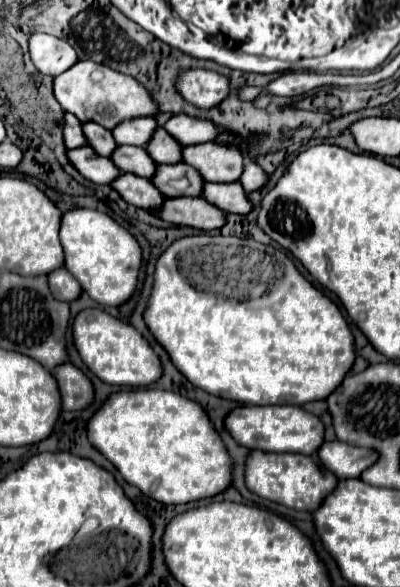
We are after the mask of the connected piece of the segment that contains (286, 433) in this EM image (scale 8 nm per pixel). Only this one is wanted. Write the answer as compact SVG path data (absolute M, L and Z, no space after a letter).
M241 406L229 412L225 426L239 444L263 452L315 454L325 440L325 424L299 406Z

